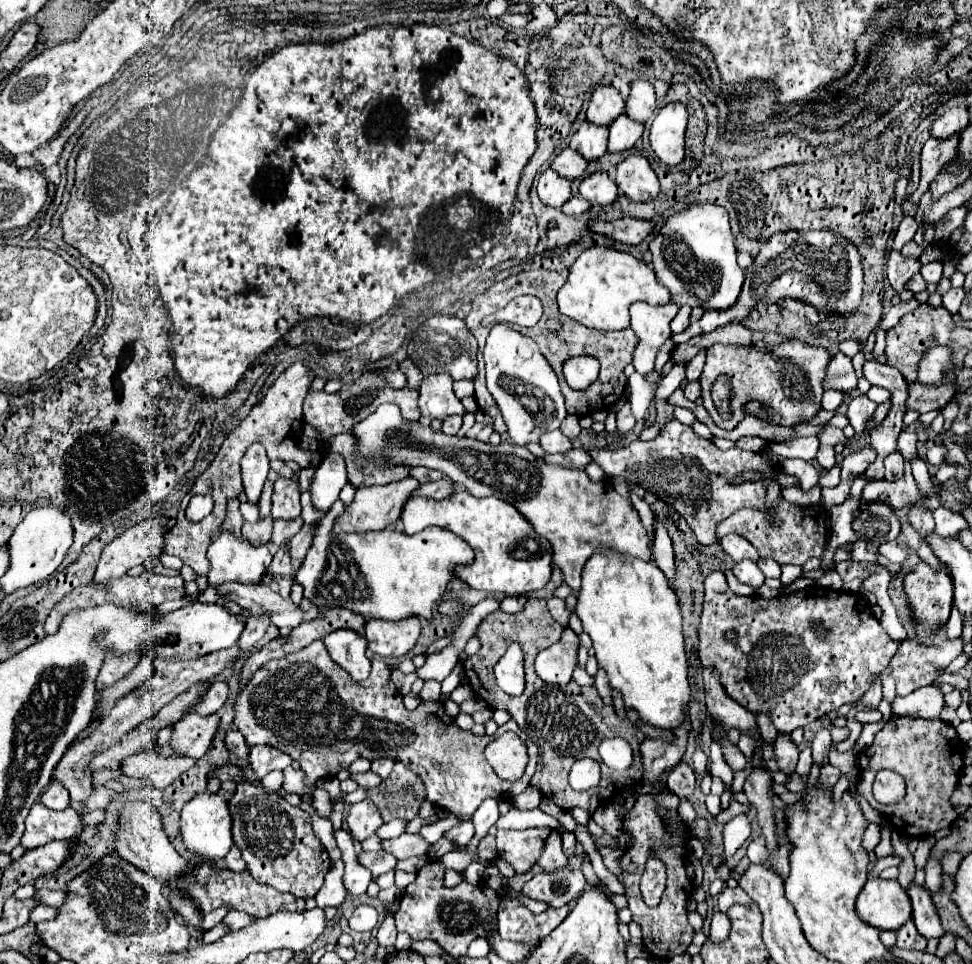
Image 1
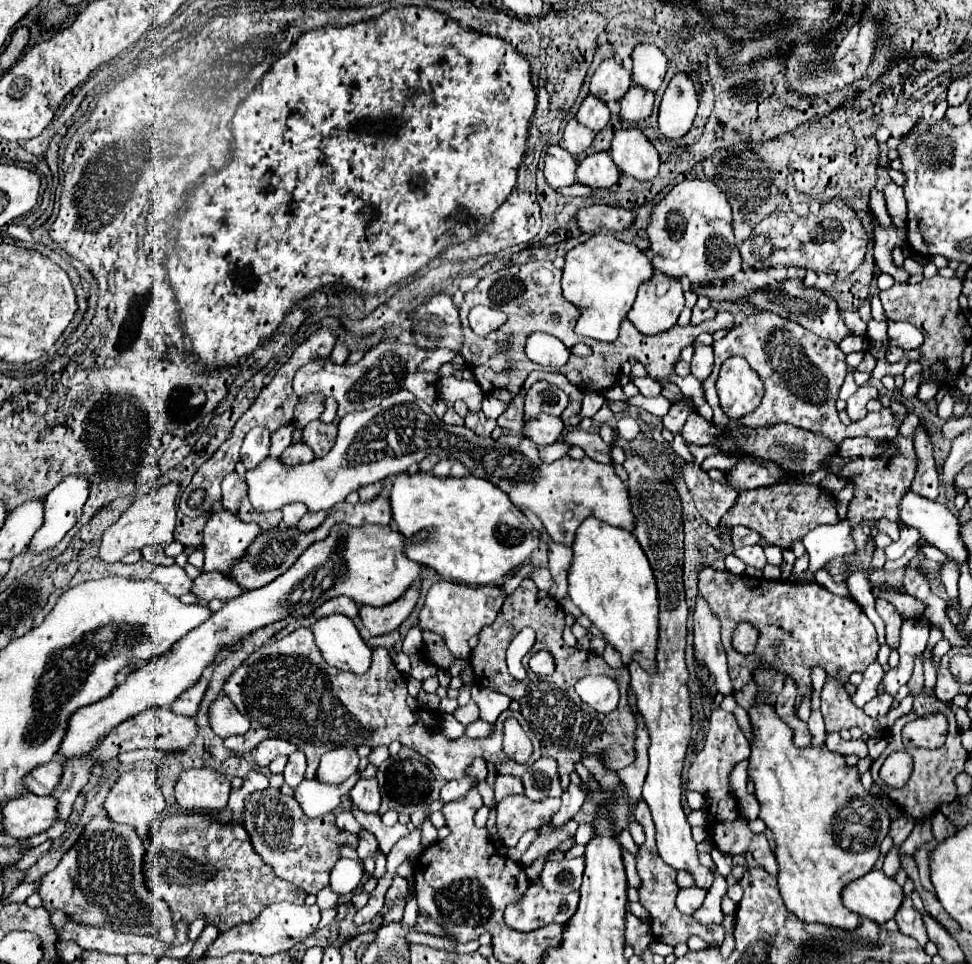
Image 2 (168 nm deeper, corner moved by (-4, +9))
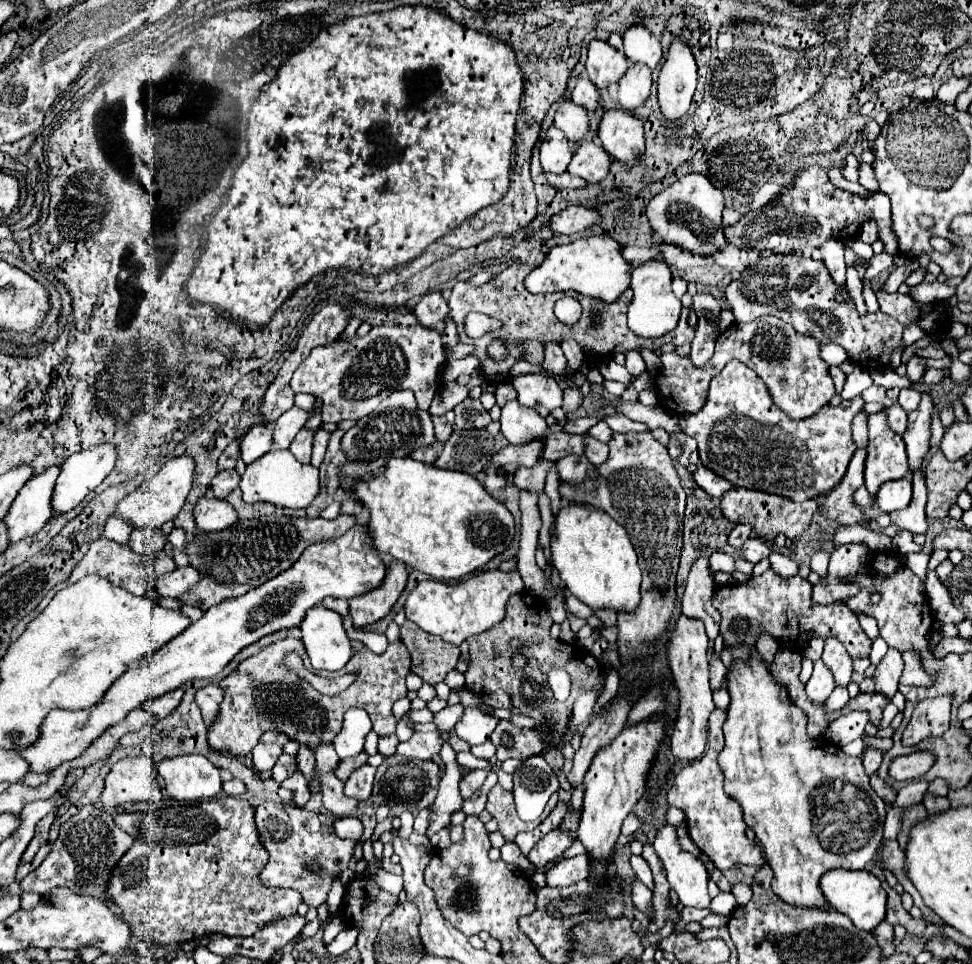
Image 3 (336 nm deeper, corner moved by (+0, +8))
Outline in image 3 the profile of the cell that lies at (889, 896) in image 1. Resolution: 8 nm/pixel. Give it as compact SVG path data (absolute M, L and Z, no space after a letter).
M834 868L826 872L820 878L820 890L826 898L826 902L838 910L840 914L846 914L856 928L860 930L874 930L882 920L886 912L886 892L880 886L880 880L868 872L868 870L844 870L844 868Z

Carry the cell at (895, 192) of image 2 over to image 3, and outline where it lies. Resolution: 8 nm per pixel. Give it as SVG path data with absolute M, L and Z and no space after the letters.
M860 162L860 166L858 166L858 182L860 182L862 186L866 186L868 190L876 190L876 188L878 188L878 182L876 182L876 178L874 178L874 170L872 170L870 164Z

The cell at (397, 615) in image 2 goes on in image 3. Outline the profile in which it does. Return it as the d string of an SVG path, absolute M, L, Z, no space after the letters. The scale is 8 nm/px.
M390 560L386 562L386 570L388 572L378 588L350 600L350 616L356 628L364 628L384 618L392 610L398 596L402 594L408 580L406 566L398 560Z

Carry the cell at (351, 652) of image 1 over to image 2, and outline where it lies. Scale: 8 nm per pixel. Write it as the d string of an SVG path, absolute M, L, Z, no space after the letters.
M328 615L312 625L316 645L324 659L340 671L364 675L370 669L370 647L364 643L358 627L346 615Z

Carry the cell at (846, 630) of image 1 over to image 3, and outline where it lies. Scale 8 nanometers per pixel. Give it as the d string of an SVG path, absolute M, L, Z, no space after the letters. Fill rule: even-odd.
M766 570L764 574L750 578L746 584L730 584L730 586L716 588L712 596L712 604L716 604L716 610L722 614L720 632L724 634L726 644L746 642L748 646L752 646L752 640L756 640L760 632L770 632L772 636L776 636L778 642L790 648L802 648L808 640L816 636L820 638L836 636L846 646L850 656L868 658L872 642L862 632L858 618L852 612L848 612L848 608L844 608L844 604L840 602L834 602L830 606L812 604L810 594L812 594L812 584L808 580L800 576L782 578L774 570ZM738 618L748 620L750 628L746 632L736 632L732 628L732 622Z

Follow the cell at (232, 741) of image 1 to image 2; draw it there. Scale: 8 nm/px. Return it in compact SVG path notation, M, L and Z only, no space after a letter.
M218 697L210 707L210 725L218 737L226 739L230 735L240 735L248 731L250 721L248 717L238 713L236 705L228 697Z

